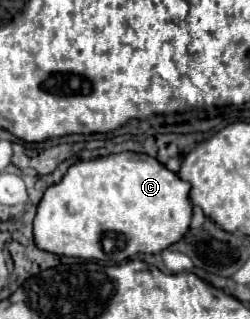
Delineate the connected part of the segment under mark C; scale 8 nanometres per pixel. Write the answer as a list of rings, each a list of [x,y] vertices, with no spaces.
[[[119,153],[119,155],[107,155],[107,157],[99,157],[99,159],[93,159],[93,161],[79,161],[75,165],[69,167],[67,175],[57,183],[57,185],[51,185],[41,203],[39,203],[39,209],[37,209],[37,217],[35,217],[35,243],[39,249],[45,249],[49,253],[55,253],[55,255],[67,255],[67,257],[81,257],[81,259],[101,259],[101,261],[111,261],[111,263],[121,263],[129,257],[133,257],[135,253],[147,253],[147,255],[155,255],[155,253],[161,253],[165,251],[167,247],[171,247],[173,243],[177,243],[179,239],[183,239],[183,235],[187,233],[189,225],[191,225],[191,217],[193,217],[193,205],[189,201],[189,191],[191,191],[191,185],[187,181],[183,181],[181,177],[177,177],[177,173],[169,171],[165,165],[161,165],[157,159],[153,159],[151,155],[143,155],[143,153]]]

